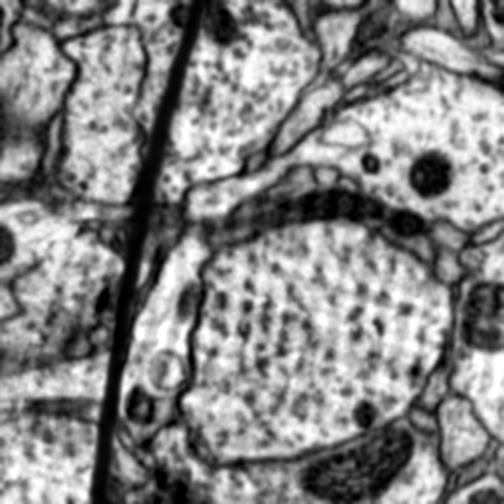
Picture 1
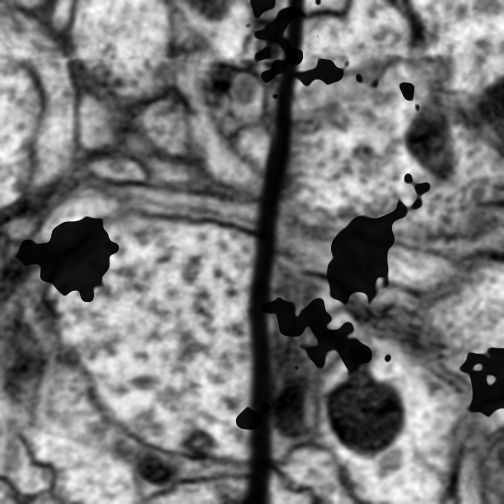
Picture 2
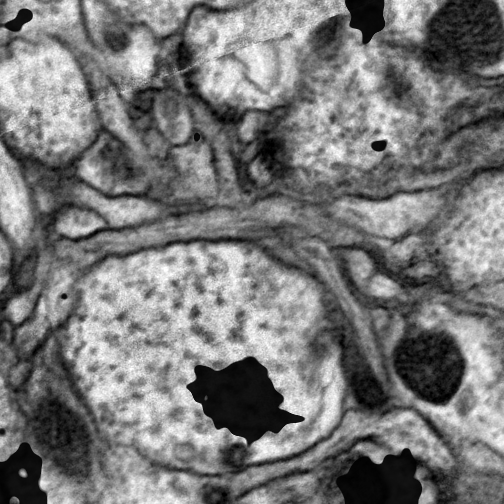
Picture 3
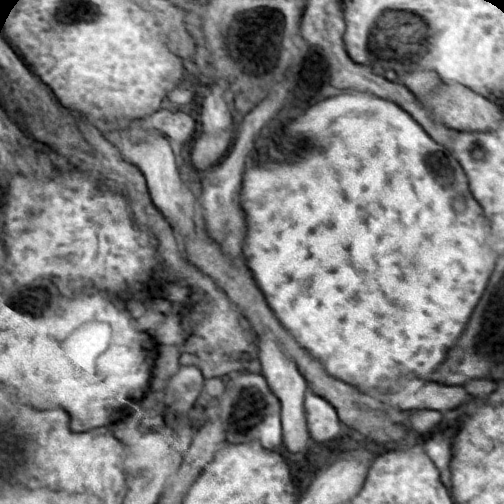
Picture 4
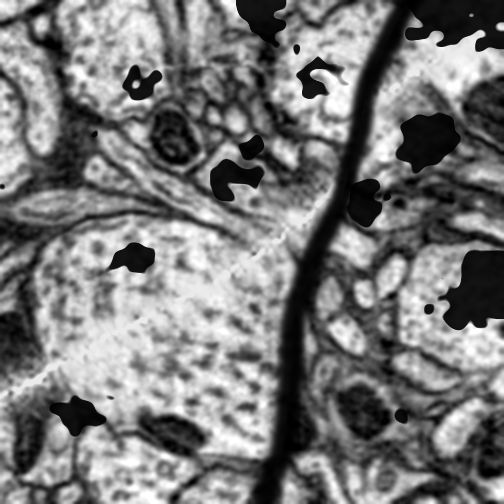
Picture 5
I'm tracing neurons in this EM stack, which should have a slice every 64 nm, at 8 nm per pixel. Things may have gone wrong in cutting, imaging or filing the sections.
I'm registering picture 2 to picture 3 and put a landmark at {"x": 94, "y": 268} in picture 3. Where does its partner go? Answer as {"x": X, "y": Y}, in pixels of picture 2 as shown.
{"x": 112, "y": 216}

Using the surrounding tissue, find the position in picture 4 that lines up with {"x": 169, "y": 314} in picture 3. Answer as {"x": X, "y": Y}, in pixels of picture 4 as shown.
{"x": 349, "y": 289}

